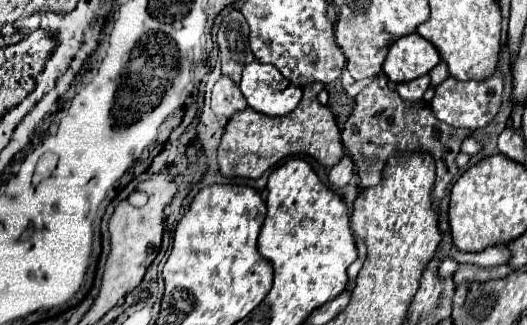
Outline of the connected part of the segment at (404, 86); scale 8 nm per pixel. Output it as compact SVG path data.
M426 74L426 76L420 76L420 78L416 78L416 80L398 84L398 86L396 86L396 92L398 92L398 96L400 96L402 100L412 100L412 102L416 102L416 100L420 100L420 98L424 96L424 92L428 90L428 86L430 86L430 76Z

